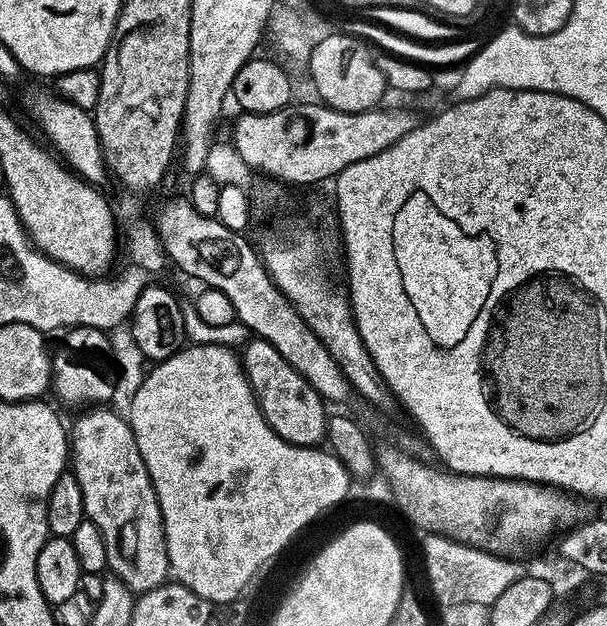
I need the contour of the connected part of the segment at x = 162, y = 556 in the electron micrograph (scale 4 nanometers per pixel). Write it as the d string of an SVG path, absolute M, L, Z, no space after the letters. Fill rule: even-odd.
M105 405L82 410L78 415L81 416L74 421L73 427L71 423L71 473L79 481L79 489L83 489L86 519L99 525L99 533L103 533L103 541L107 545L108 570L116 578L122 579L135 593L161 587L171 575L163 513L159 509L159 497L147 473L143 453L139 453L135 433L129 427L129 420L117 416Z

